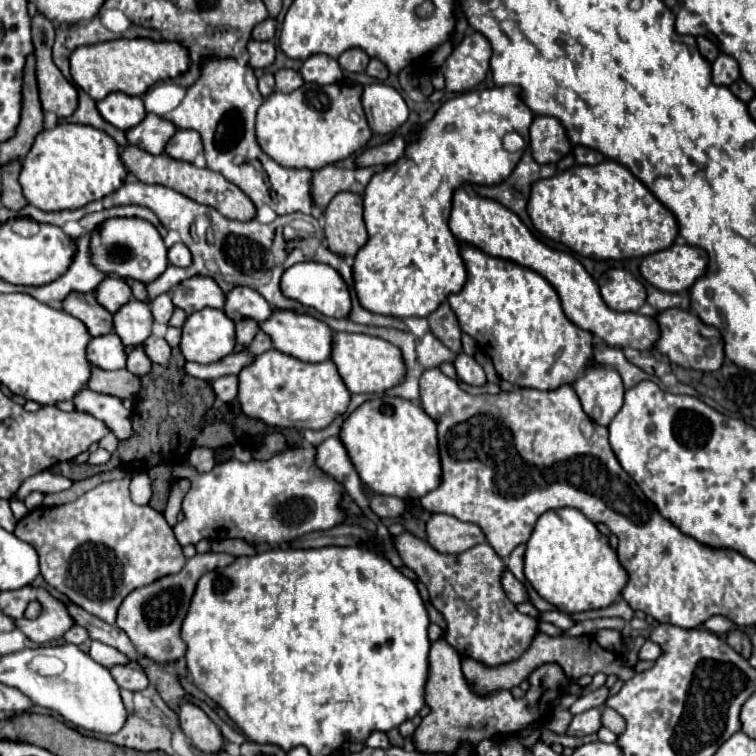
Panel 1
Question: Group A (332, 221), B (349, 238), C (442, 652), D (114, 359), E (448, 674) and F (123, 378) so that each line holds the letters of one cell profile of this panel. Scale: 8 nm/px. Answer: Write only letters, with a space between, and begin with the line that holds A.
A B
C E
D
F

